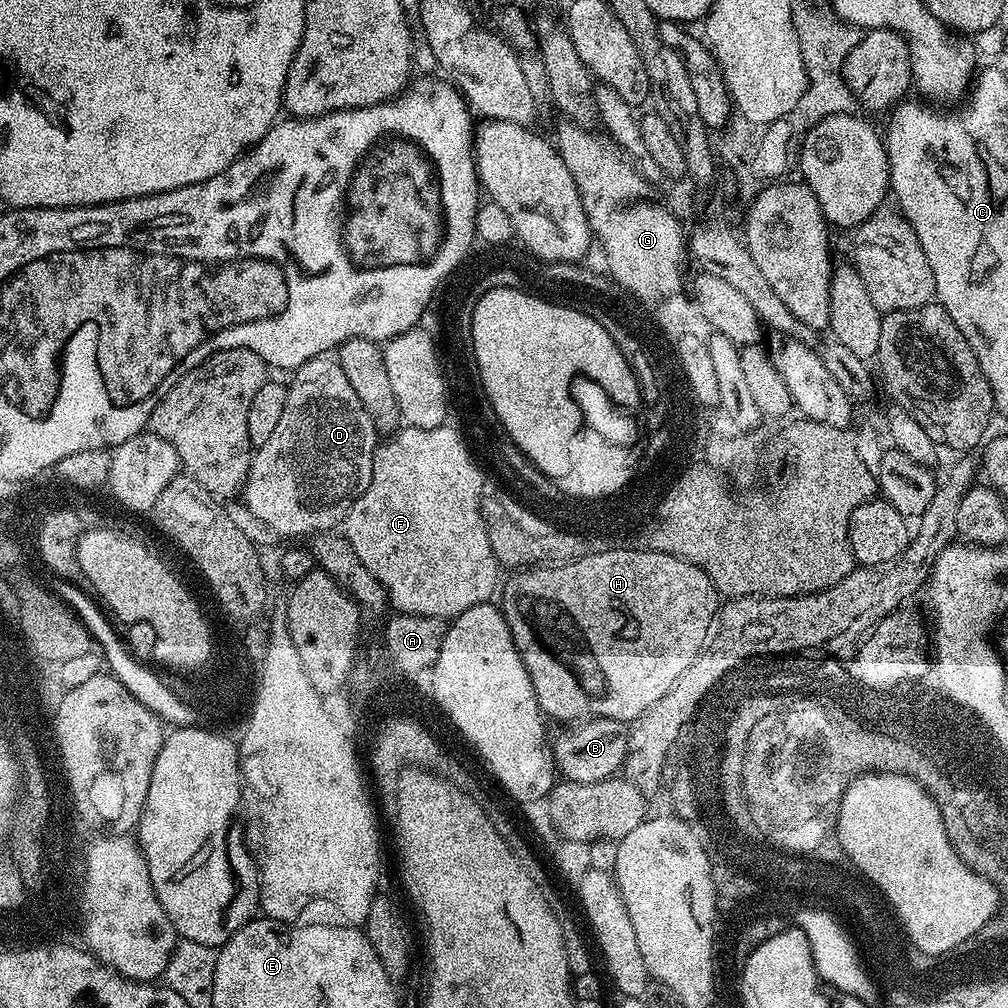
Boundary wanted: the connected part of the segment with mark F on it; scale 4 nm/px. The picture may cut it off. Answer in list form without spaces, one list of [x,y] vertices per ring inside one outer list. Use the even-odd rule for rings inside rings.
[[[409,426],[401,427],[400,431],[393,432],[377,447],[374,454],[374,474],[370,478],[370,486],[366,486],[366,494],[350,506],[350,510],[344,516],[342,535],[354,548],[354,553],[370,572],[381,583],[387,592],[390,604],[396,607],[395,611],[410,616],[438,616],[441,618],[455,618],[461,616],[470,606],[489,603],[493,599],[492,591],[496,588],[496,571],[498,565],[496,556],[492,553],[492,543],[488,537],[488,531],[484,525],[484,519],[480,513],[480,500],[485,491],[480,488],[480,480],[476,480],[476,469],[481,465],[470,447],[469,441],[460,437],[450,426],[436,429],[418,429]]]

